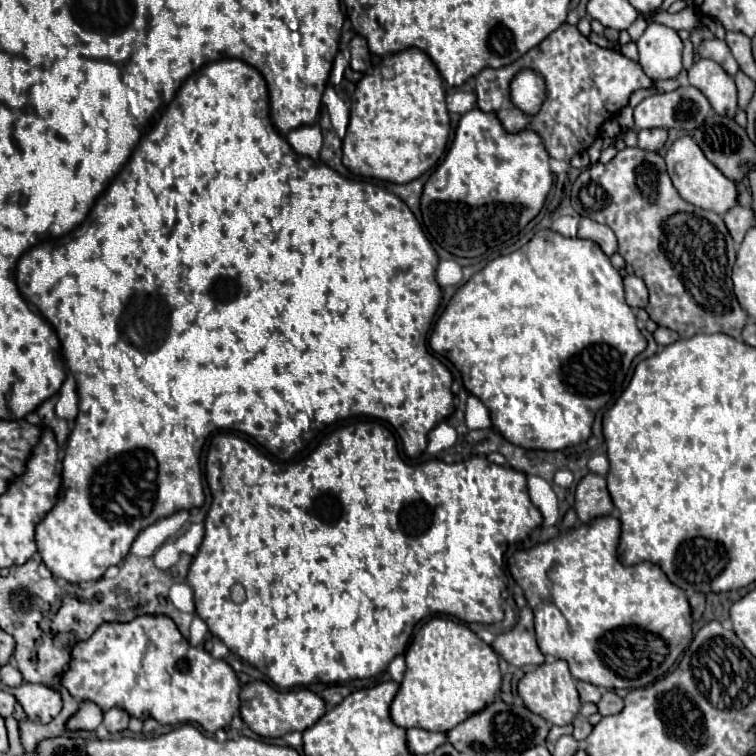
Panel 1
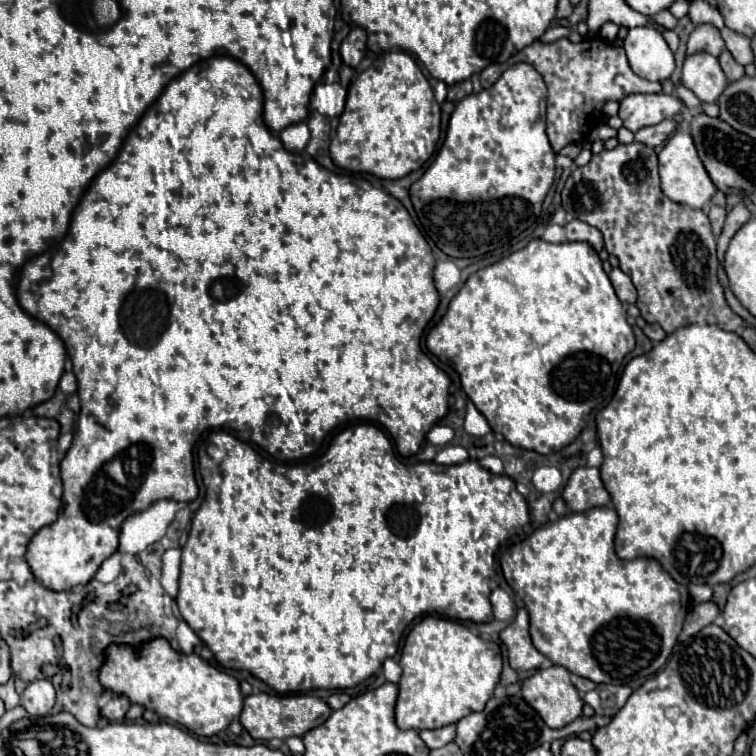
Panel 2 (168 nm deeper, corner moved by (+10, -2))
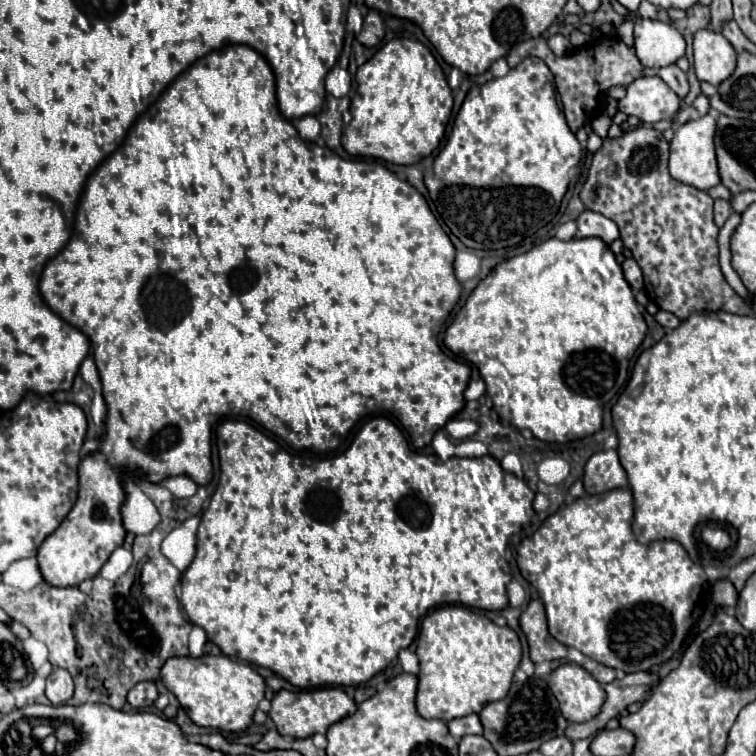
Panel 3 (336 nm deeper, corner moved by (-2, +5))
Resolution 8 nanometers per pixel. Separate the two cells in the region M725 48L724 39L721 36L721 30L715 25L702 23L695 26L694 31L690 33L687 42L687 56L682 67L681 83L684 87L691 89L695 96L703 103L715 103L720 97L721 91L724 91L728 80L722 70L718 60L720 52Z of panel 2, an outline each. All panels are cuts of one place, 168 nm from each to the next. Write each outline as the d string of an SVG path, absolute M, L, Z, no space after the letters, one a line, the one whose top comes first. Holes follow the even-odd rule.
M702 23L695 26L694 31L689 35L687 55L693 55L698 51L707 51L718 58L724 48L725 42L722 39L721 30L715 27L715 25Z
M698 51L687 55L683 65L682 85L691 89L701 102L715 103L728 85L718 58L707 51Z

